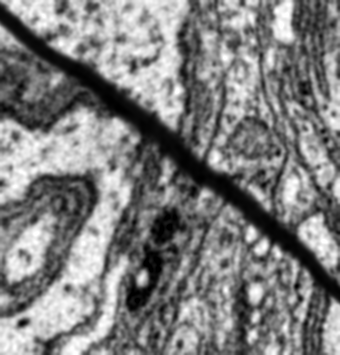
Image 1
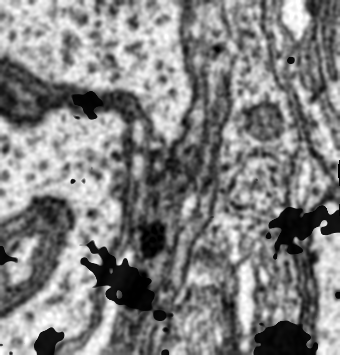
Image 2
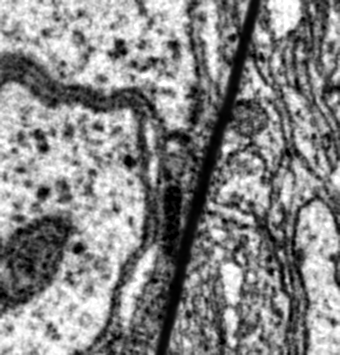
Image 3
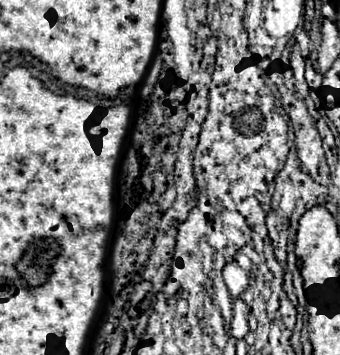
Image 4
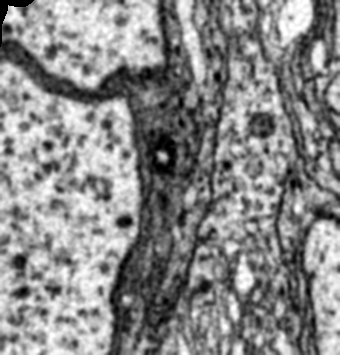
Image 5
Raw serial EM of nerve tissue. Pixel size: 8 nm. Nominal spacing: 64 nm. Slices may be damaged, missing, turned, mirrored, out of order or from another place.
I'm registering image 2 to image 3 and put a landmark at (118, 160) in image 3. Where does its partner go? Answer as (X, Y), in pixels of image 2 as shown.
(107, 157)

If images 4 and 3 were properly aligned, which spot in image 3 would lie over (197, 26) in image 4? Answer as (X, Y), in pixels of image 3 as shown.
(225, 33)

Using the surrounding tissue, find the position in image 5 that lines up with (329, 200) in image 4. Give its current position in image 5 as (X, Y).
(339, 202)

